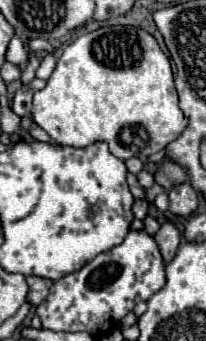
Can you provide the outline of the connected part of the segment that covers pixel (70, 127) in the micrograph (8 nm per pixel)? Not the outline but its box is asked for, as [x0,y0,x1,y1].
[32,25,186,161]

